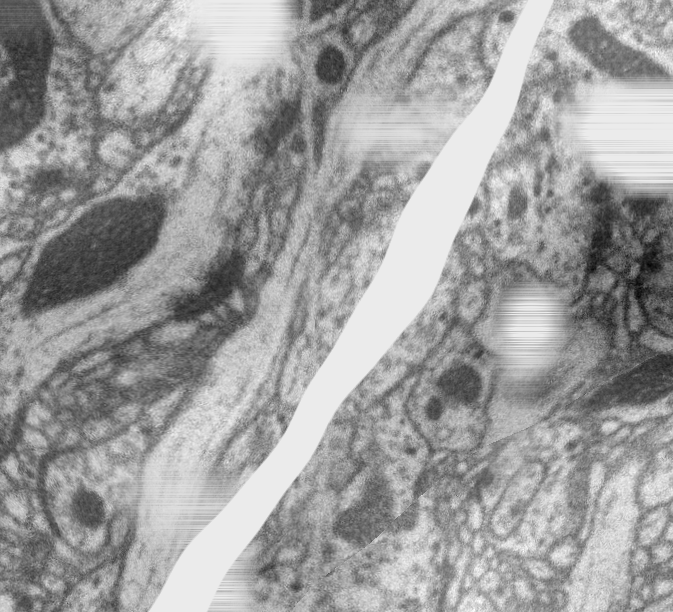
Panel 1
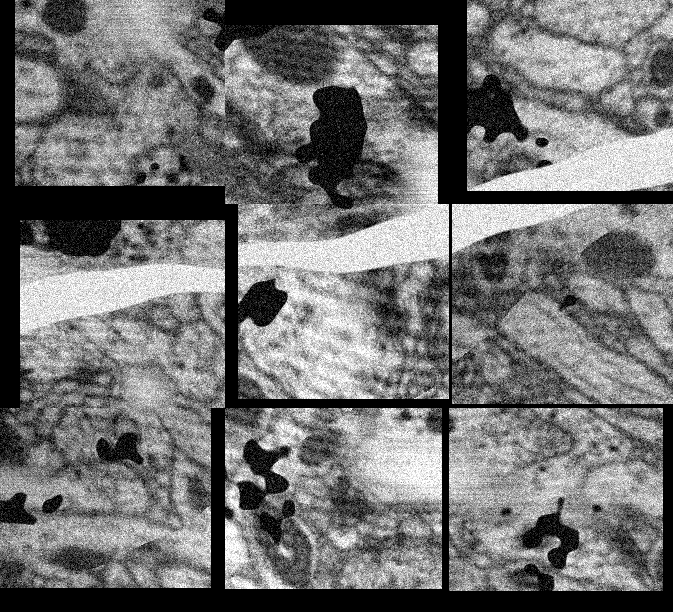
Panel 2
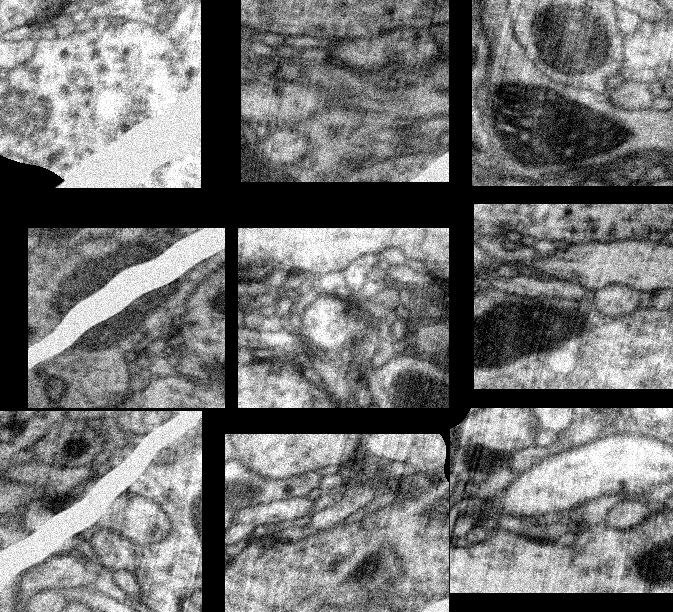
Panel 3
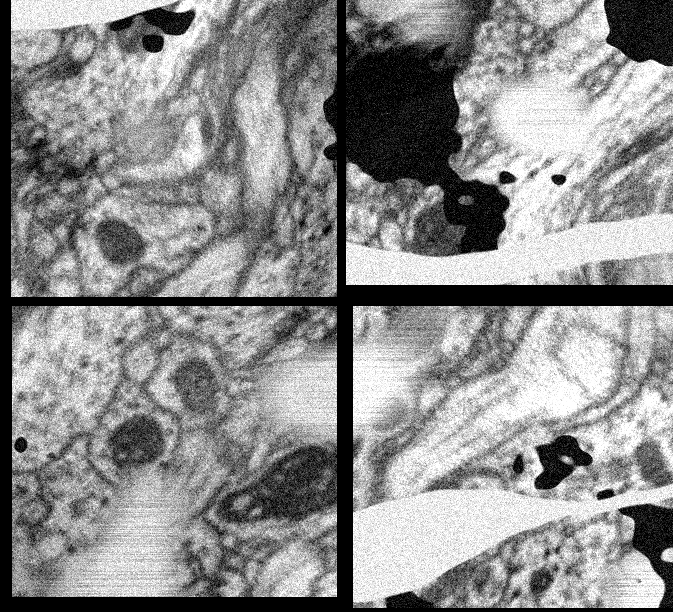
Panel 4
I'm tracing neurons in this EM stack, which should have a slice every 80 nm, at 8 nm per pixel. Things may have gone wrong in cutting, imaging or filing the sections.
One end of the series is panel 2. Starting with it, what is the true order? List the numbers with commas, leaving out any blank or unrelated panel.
2, 4, 1, 3

